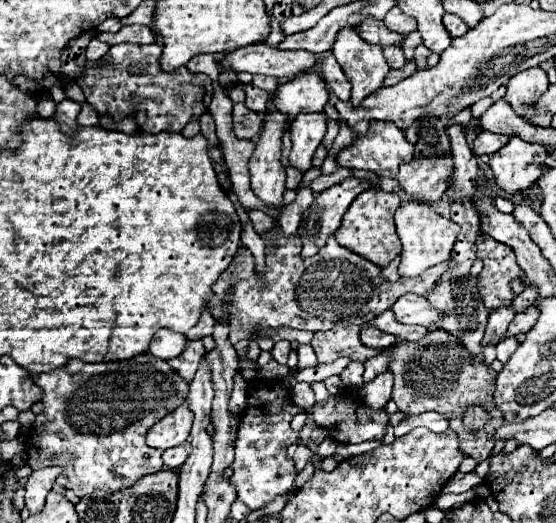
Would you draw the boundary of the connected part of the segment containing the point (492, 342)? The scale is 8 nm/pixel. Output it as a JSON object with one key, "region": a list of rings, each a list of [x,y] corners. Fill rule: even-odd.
{"region":[[[505,307],[505,309],[495,309],[491,315],[489,315],[489,323],[487,323],[487,329],[485,329],[485,335],[483,335],[483,341],[481,341],[481,347],[495,347],[507,333],[507,325],[511,323],[511,319],[515,317],[515,311],[511,307]]]}

